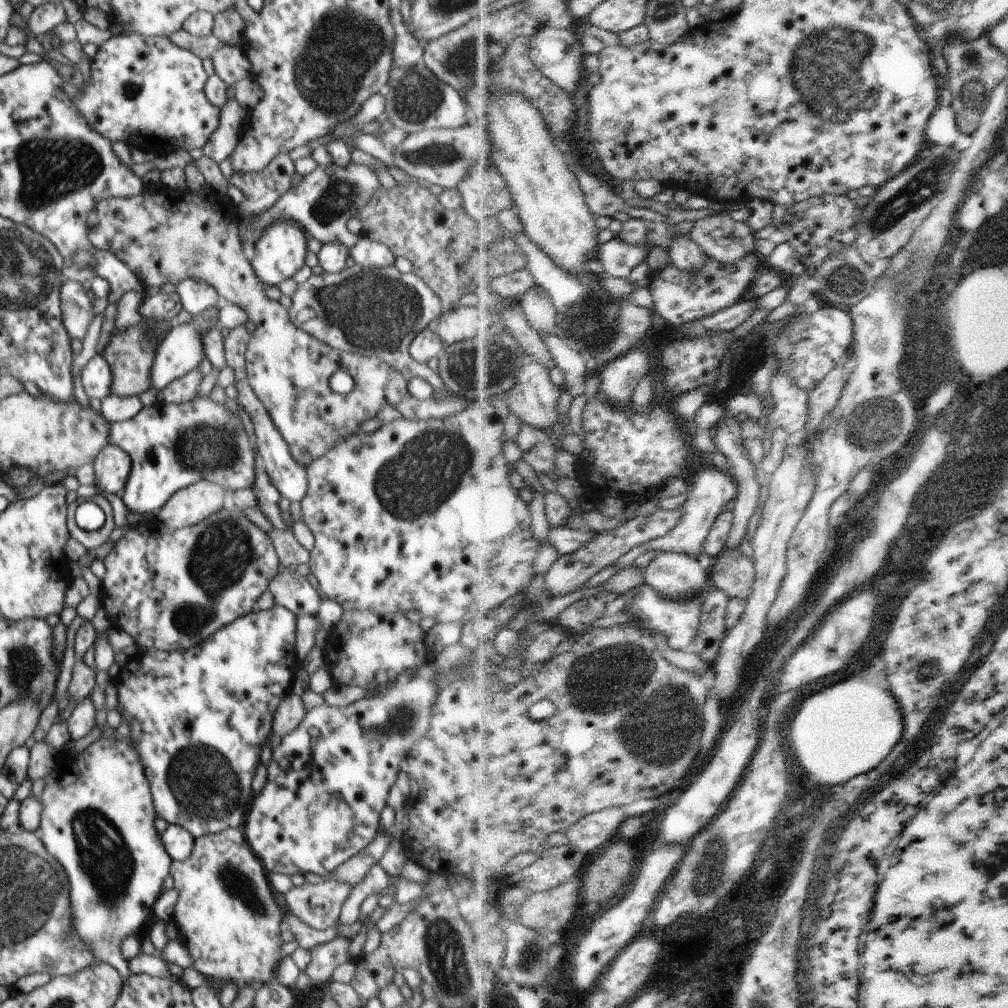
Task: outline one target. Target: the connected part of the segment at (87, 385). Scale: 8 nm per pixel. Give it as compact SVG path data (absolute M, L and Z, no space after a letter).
M98 352L82 370L82 386L89 398L104 400L110 395L112 370L101 352Z

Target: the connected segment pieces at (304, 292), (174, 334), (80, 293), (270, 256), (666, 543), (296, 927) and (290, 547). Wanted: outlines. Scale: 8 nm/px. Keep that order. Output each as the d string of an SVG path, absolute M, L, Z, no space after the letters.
M348 260L348 267L338 274L323 271L322 274L311 274L305 282L298 283L296 294L291 296L292 306L289 309L289 318L306 334L310 334L324 342L334 350L356 353L361 355L376 354L379 360L387 363L399 371L407 381L413 377L426 380L434 390L445 390L442 378L427 364L419 364L409 353L411 340L428 324L439 318L444 311L438 295L416 274L401 274L394 265L381 269L362 268Z
M221 303L212 306L212 308L206 308L204 312L193 315L190 322L173 325L165 334L158 350L156 350L156 358L154 358L152 372L150 372L150 380L152 380L154 390L161 391L167 384L194 370L202 362L206 356L202 346L202 334L214 326L219 326L218 312L220 312L220 307Z
M70 279L59 290L62 320L71 338L83 340L94 316L92 295L88 287Z
M276 220L272 222L256 242L255 255L250 264L256 273L256 276L268 286L279 287L284 280L292 278L302 266L308 250L308 235L301 226L292 220Z
M708 467L695 476L690 492L691 497L688 499L688 502L682 506L684 518L682 518L682 522L680 522L670 534L666 534L666 536L652 540L649 543L640 545L634 550L631 550L628 554L620 558L615 565L610 564L610 566L604 568L600 574L596 574L592 580L588 580L588 584L586 584L584 588L602 586L602 584L614 578L616 573L624 570L624 568L628 568L628 566L632 566L632 564L640 558L640 554L646 554L646 552L650 552L650 550L680 552L680 554L688 554L688 556L692 556L692 558L698 560L698 557L705 552L704 544L706 544L706 540L708 540L708 537L711 535L711 530L716 520L723 514L724 508L731 508L733 506L737 496L740 494L740 487L736 476L730 476L730 474L722 472L720 468Z
M292 913L284 915L283 929L289 930L294 934L294 939L298 942L300 948L311 951L312 948L332 942L338 935L339 922L332 928L319 931L312 928L309 924L304 924L300 918L296 918Z
M274 528L274 530L267 535L274 545L282 567L286 566L287 569L295 569L295 567L300 566L300 564L309 562L309 551L296 540L292 530Z

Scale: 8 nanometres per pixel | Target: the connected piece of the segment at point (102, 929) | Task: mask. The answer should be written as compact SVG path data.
M128 737L95 740L84 752L73 757L67 754L65 748L57 751L54 770L44 778L46 786L40 796L42 822L36 832L48 854L52 854L68 874L72 910L70 922L74 934L92 952L97 962L116 968L125 983L131 972L120 950L122 941L139 933L142 924L152 918L153 906L164 889L165 878L171 874L173 860L156 830L157 817L150 783L144 776L140 754Z

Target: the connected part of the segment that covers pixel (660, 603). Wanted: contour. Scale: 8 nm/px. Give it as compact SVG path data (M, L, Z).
M644 583L638 587L636 600L630 604L629 610L634 612L634 616L638 616L640 620L644 616L648 616L649 625L654 626L658 631L667 637L670 647L677 651L691 651L696 637L700 634L700 624L702 624L704 614L704 604L707 598L705 595L690 598L690 600L670 600L664 598L654 586Z

